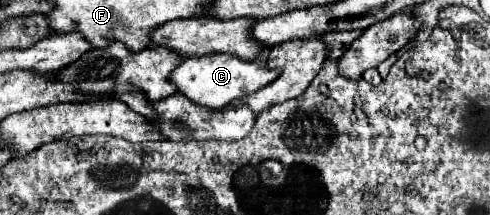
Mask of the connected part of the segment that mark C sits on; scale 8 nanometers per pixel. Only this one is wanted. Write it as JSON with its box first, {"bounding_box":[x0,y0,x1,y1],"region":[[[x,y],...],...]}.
{"bounding_box":[171,54,279,110],"region":[[[211,54],[211,56],[203,56],[203,58],[187,58],[185,62],[181,62],[177,66],[177,70],[173,70],[171,82],[175,82],[179,86],[179,92],[185,94],[187,98],[191,98],[195,104],[203,104],[211,110],[217,110],[217,108],[231,104],[233,100],[239,100],[239,98],[267,86],[277,76],[279,76],[279,70],[263,68],[257,62],[249,62],[249,60],[237,58],[233,54]]]}

